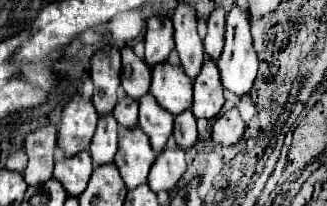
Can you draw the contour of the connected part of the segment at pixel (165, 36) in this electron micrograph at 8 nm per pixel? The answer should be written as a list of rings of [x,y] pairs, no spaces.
[[[151,18],[145,34],[145,64],[157,66],[165,62],[173,50],[173,24],[171,18]]]

